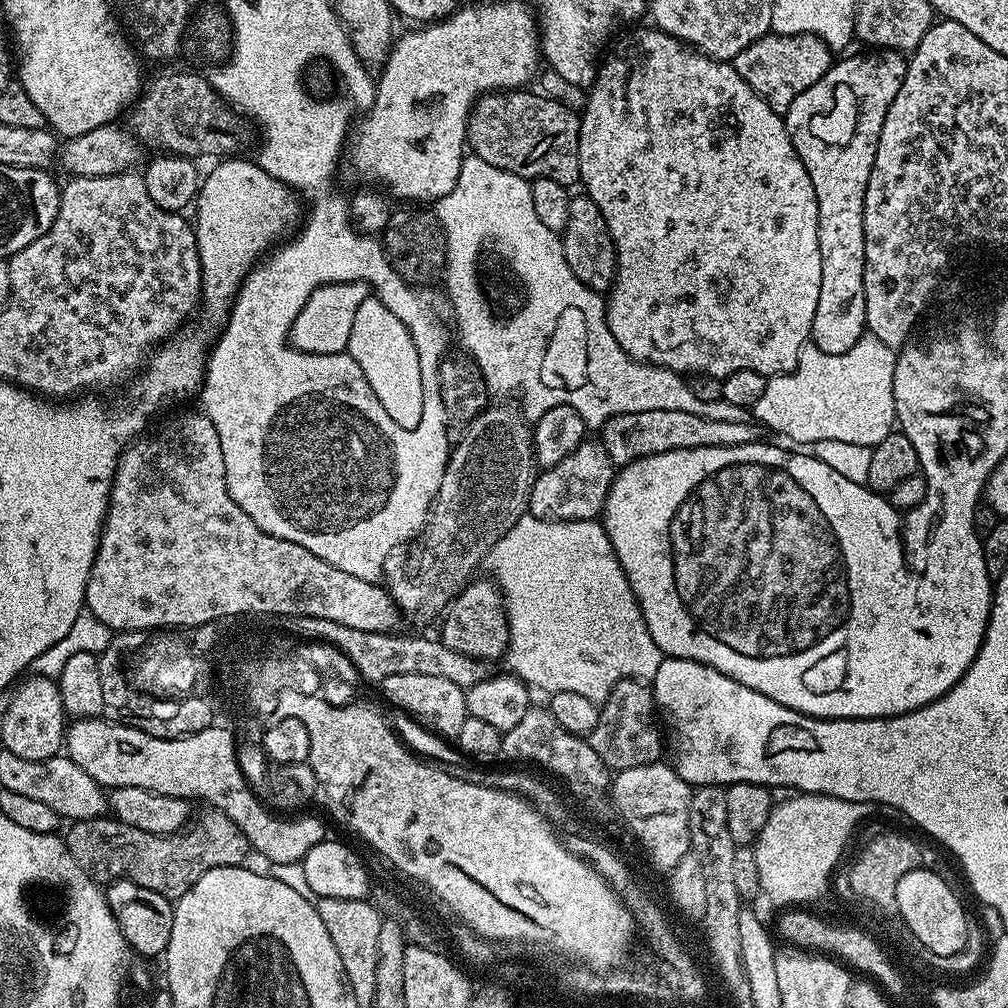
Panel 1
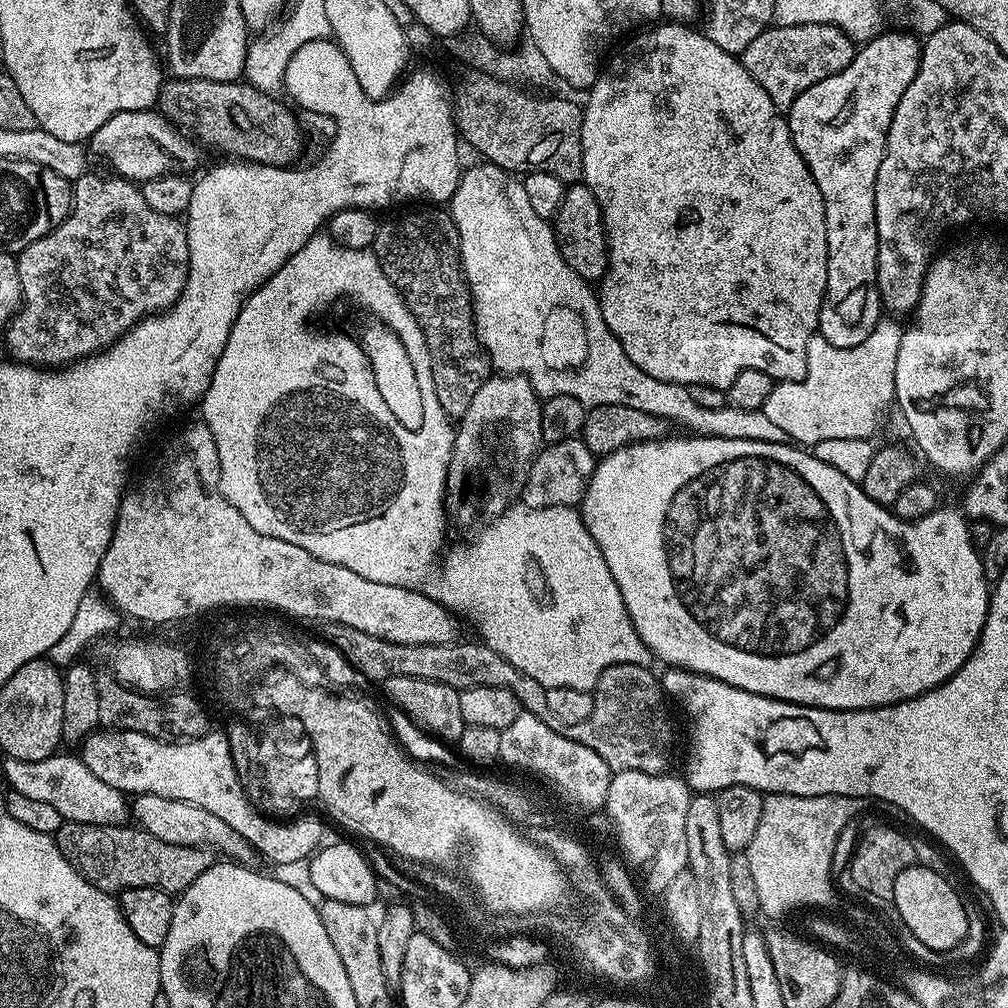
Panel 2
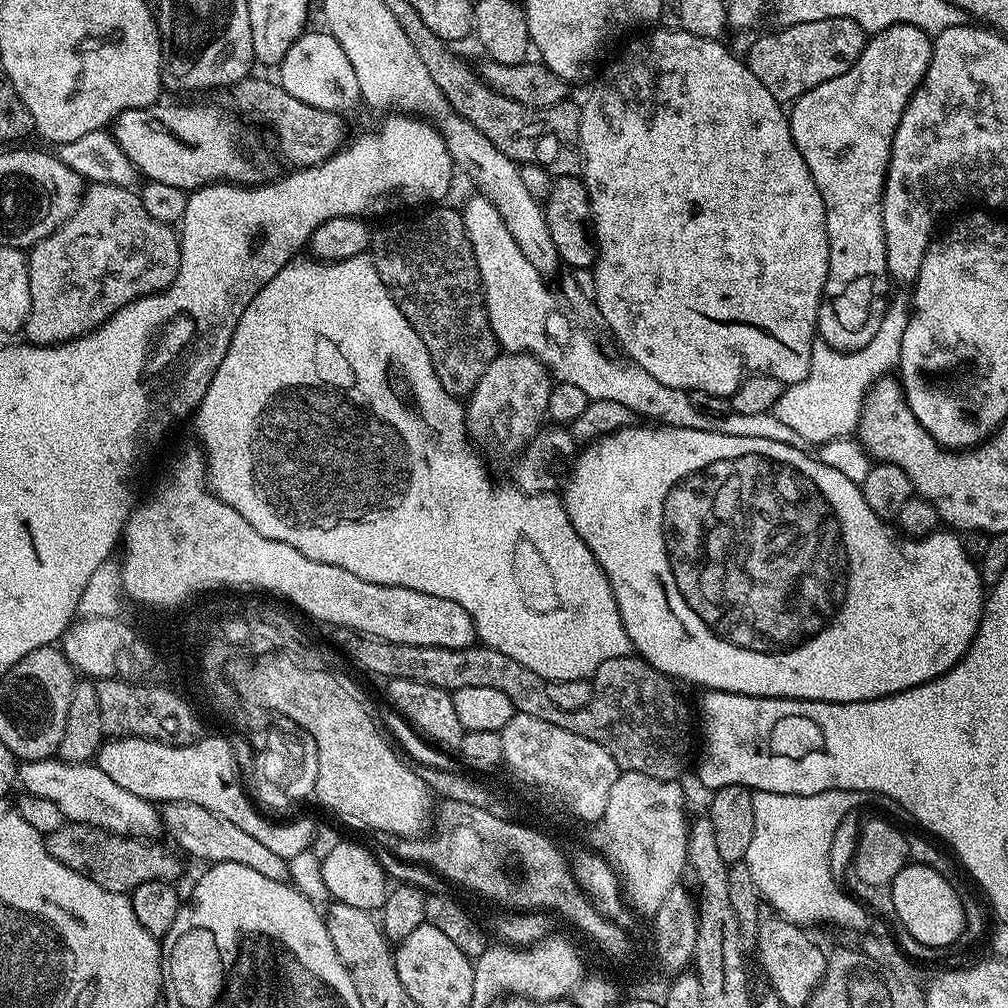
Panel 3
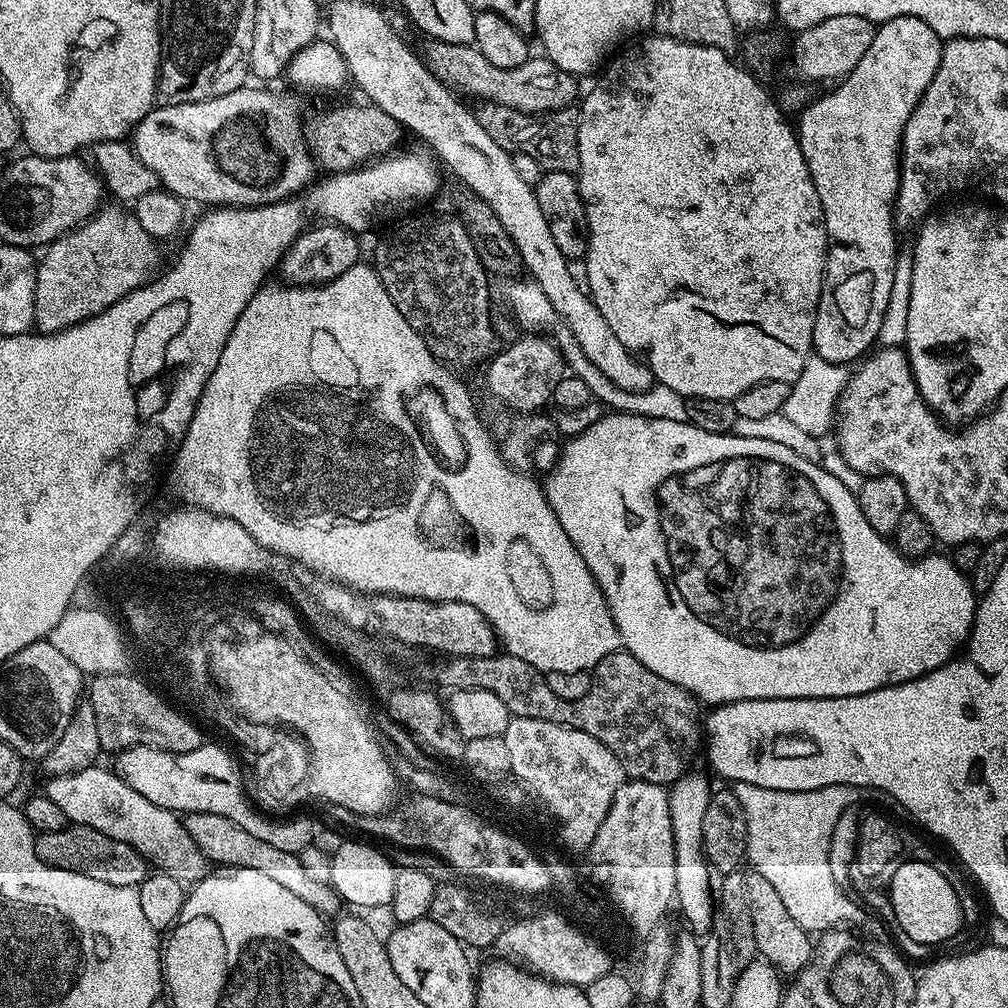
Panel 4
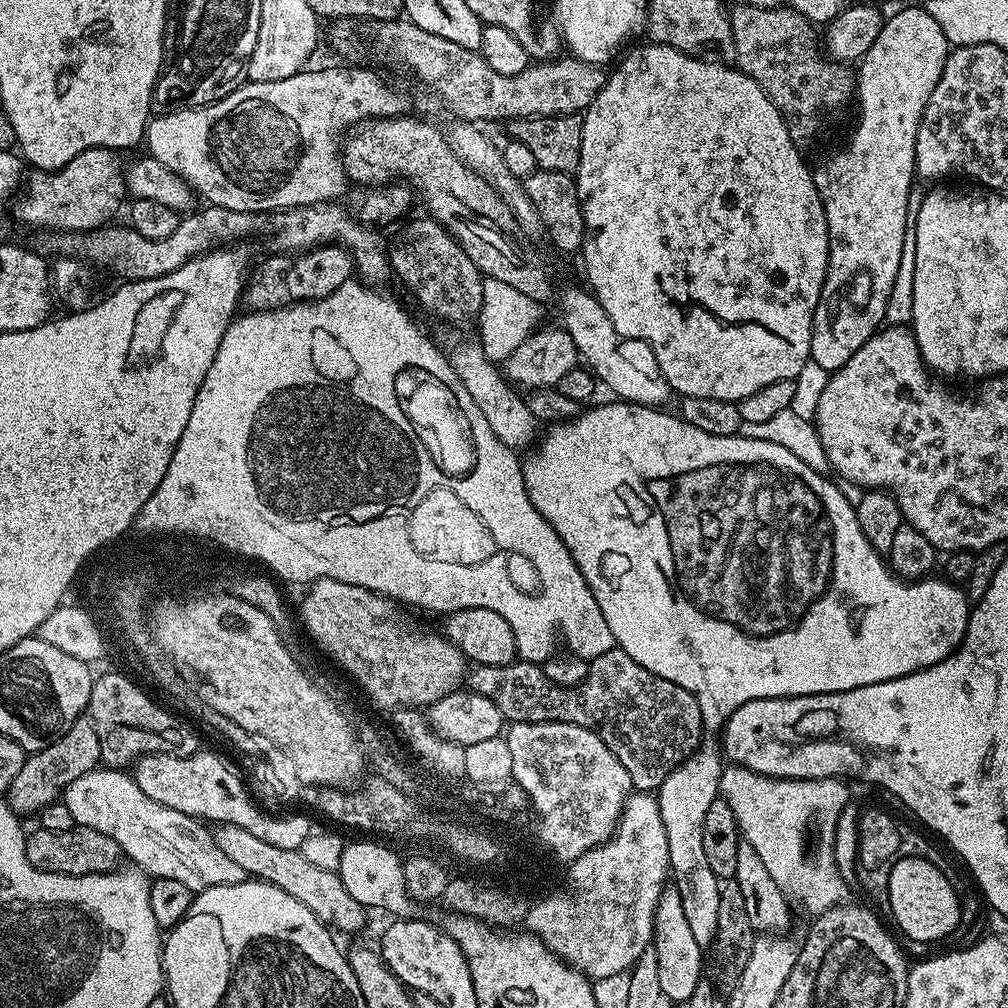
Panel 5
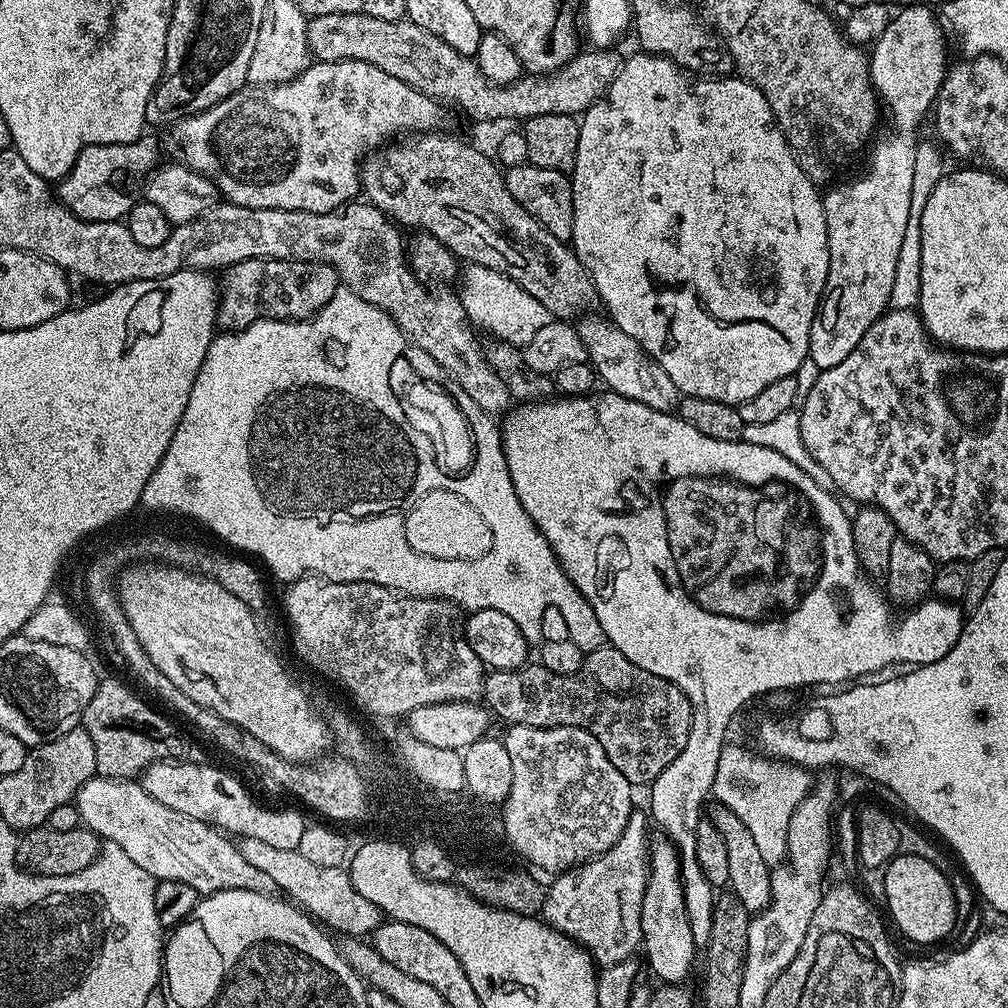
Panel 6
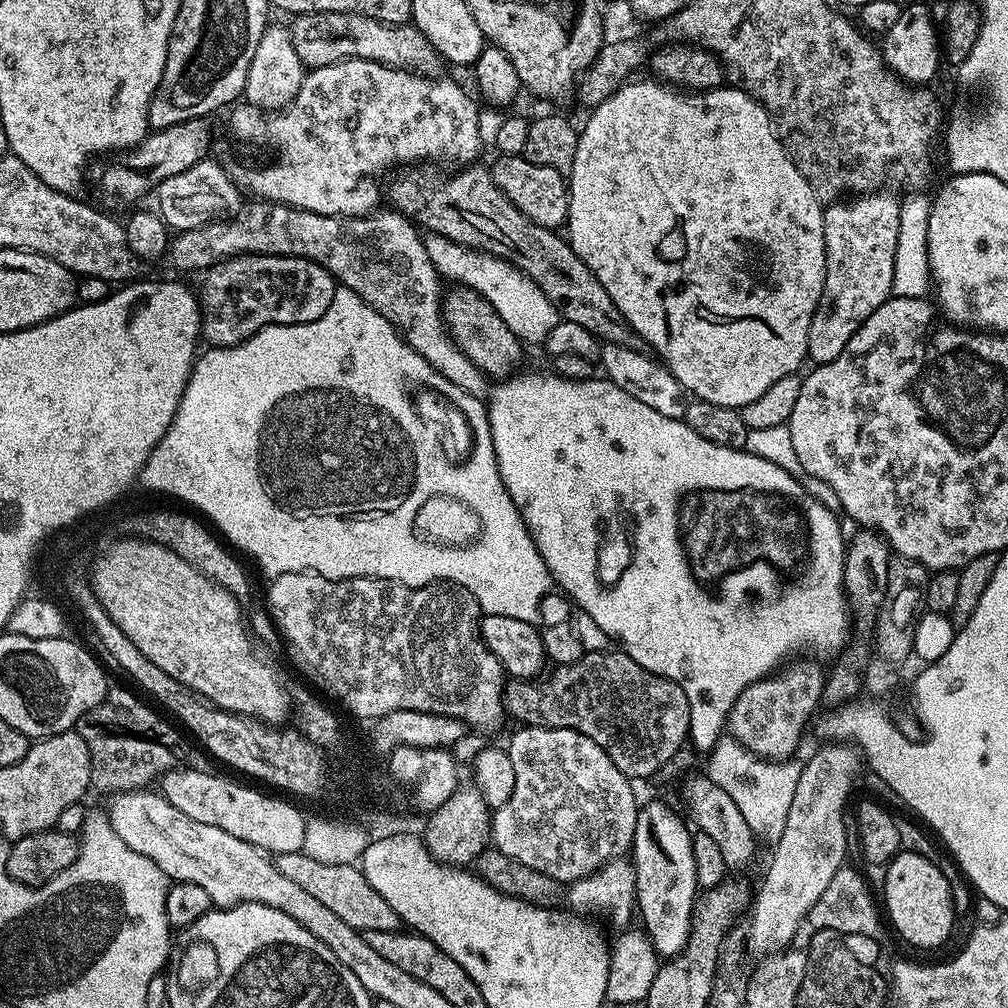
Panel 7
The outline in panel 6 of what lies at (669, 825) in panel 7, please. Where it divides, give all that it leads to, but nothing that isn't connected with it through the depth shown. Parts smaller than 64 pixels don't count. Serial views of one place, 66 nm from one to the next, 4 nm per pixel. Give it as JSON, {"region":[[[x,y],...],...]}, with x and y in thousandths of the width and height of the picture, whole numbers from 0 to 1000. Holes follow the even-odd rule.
{"region":[[[658,827],[648,828],[643,839],[643,878],[637,891],[637,944],[643,947],[643,956],[656,977],[679,976],[692,947],[681,911],[675,852],[671,841]]]}

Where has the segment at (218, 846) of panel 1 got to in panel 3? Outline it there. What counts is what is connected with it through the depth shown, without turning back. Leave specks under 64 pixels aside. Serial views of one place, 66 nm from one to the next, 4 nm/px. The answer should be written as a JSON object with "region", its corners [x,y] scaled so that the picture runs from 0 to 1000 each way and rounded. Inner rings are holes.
{"region":[[[65,815],[58,823],[54,823],[54,827],[44,830],[46,843],[50,843],[50,851],[54,851],[58,855],[62,855],[62,859],[89,871],[89,875],[97,875],[97,879],[101,879],[101,883],[124,887],[141,879],[141,875],[178,874],[178,851],[180,852],[180,850],[170,840],[162,841],[161,838],[155,836],[159,835],[152,835],[150,832],[137,829],[118,829],[88,817],[70,815]]]}

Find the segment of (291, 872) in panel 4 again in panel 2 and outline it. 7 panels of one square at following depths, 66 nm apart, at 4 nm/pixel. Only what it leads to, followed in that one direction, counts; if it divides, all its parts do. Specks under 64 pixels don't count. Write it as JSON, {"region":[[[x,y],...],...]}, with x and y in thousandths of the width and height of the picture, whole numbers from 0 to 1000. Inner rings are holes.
{"region":[[[141,788],[134,791],[129,798],[129,810],[142,825],[153,831],[161,831],[161,835],[169,835],[173,839],[192,839],[208,841],[211,846],[220,848],[230,855],[246,855],[252,849],[252,843],[236,823],[224,819],[220,812],[208,808],[208,804],[200,804],[200,800],[192,800],[192,796],[185,796],[177,792],[161,792],[157,788]]]}

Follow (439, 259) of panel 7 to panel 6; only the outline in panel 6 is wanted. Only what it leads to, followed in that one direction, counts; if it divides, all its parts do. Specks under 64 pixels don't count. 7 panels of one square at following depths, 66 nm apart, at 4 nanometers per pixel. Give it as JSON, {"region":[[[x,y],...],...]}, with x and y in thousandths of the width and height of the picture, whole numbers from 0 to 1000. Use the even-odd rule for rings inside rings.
{"region":[[[464,262],[461,267],[455,279],[454,297],[465,318],[474,325],[481,325],[485,334],[519,343],[526,339],[526,335],[530,335],[530,331],[534,331],[534,327],[538,327],[538,323],[549,317],[550,314],[542,308],[542,304],[538,304],[538,300],[534,300],[534,296],[522,292],[514,280],[497,274],[494,268],[473,262]]]}

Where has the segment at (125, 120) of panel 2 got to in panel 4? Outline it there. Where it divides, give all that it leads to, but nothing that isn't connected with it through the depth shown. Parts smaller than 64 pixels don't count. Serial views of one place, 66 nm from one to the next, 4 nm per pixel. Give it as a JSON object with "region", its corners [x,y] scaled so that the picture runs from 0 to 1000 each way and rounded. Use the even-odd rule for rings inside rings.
{"region":[[[243,85],[200,101],[160,102],[135,122],[129,146],[156,174],[158,186],[184,200],[253,206],[256,202],[271,202],[293,195],[315,175],[315,164],[304,138],[304,123],[300,117],[298,120],[298,103],[282,91],[269,91],[266,85],[254,86],[258,87]]]}

